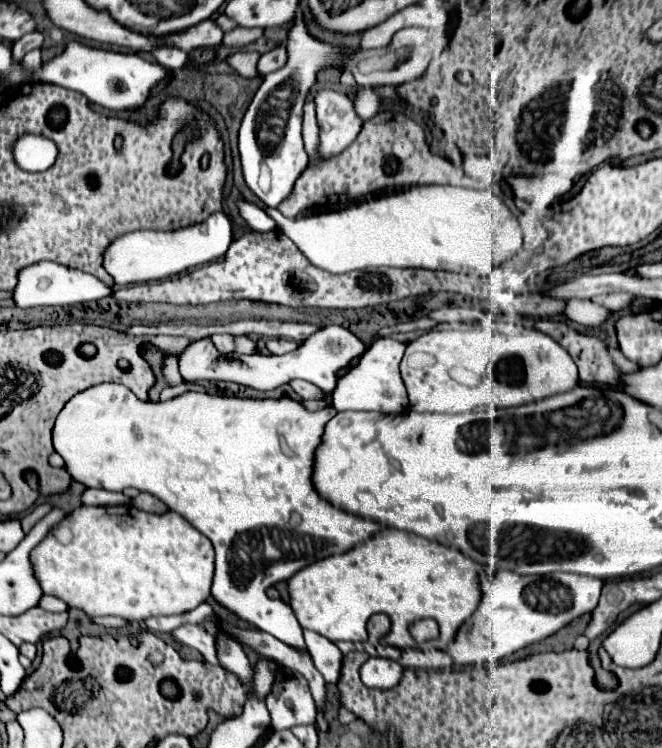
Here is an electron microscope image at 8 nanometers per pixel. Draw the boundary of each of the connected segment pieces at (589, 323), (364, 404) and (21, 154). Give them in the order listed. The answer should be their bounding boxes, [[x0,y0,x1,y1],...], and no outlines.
[[563,298,613,328],[333,338,407,414],[13,134,57,172]]

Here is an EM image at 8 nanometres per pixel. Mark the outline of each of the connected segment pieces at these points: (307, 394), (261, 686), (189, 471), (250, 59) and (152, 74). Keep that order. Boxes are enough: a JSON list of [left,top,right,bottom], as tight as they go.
[[291,380,327,400],[255,660,279,698],[51,384,381,648],[229,52,259,78],[33,42,169,112]]

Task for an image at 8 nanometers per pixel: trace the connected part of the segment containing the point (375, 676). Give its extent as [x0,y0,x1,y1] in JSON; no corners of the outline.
[360,658,403,690]

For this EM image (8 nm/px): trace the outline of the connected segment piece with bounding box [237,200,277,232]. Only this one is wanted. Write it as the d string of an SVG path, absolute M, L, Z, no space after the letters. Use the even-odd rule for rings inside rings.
M237 200L237 210L239 210L239 216L249 224L251 230L255 232L269 232L269 230L275 230L277 224L273 218L269 218L265 214L265 210L261 210L257 204L253 202L247 202L247 200Z

